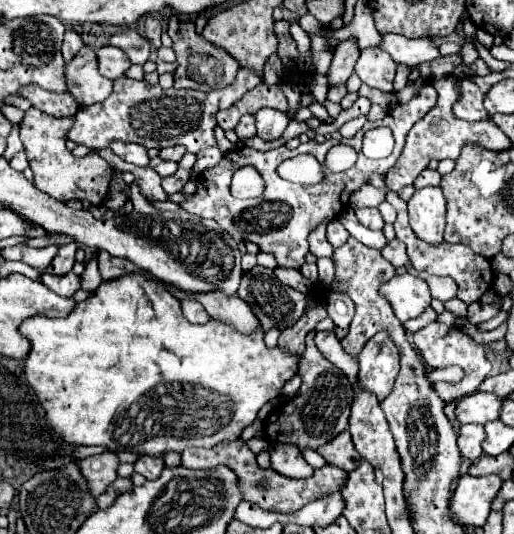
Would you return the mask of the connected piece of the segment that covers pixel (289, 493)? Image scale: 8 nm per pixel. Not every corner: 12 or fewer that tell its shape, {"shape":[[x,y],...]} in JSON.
{"shape":[[243,440],[185,448],[185,468],[231,468],[243,500],[297,512],[341,490],[347,474],[325,464],[305,480],[263,470]]}

